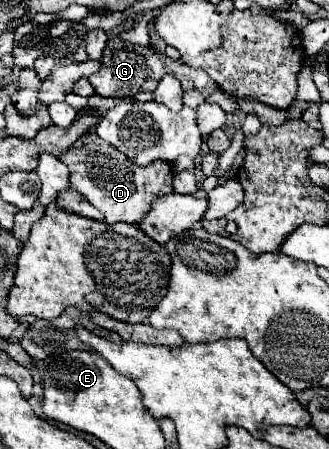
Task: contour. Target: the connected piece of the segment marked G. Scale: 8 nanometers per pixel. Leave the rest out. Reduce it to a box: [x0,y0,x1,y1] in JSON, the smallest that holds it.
[88,36,166,98]

